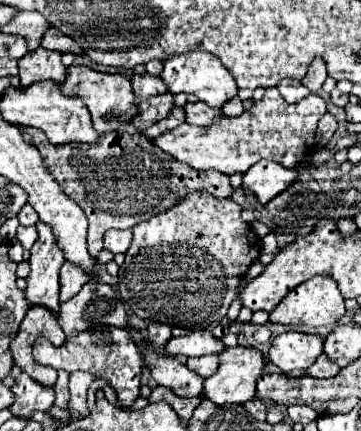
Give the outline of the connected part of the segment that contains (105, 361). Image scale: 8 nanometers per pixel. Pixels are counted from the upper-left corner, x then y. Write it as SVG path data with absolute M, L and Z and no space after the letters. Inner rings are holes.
M119 327L91 329L91 331L85 331L77 337L73 337L73 341L63 343L61 347L53 347L49 341L41 339L41 341L37 341L37 345L33 349L33 357L39 365L53 367L57 371L59 369L63 369L67 373L87 371L99 379L105 379L115 389L117 399L123 409L129 409L135 403L135 399L139 397L139 379L141 379L143 361L141 361L141 353L139 353L137 345L131 341L131 337L125 329L119 329Z

